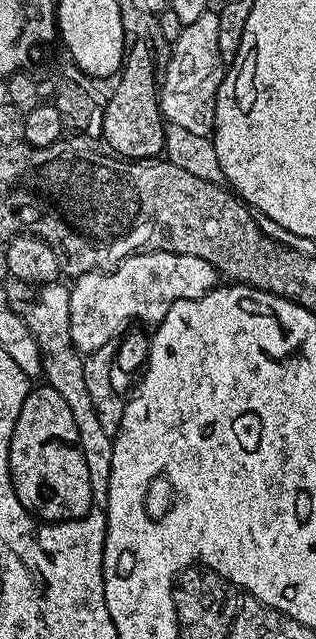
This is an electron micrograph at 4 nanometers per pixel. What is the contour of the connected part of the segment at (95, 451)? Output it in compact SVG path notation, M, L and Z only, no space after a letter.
M62 281L48 282L39 288L38 297L24 311L25 321L32 338L38 343L42 356L42 375L45 382L66 400L74 423L78 427L78 439L82 459L86 459L86 471L90 475L90 491L93 502L104 507L108 504L110 491L110 466L114 463L114 438L102 431L102 422L98 420L90 391L87 390L85 377L85 360L79 353L70 335L70 293L71 288Z

